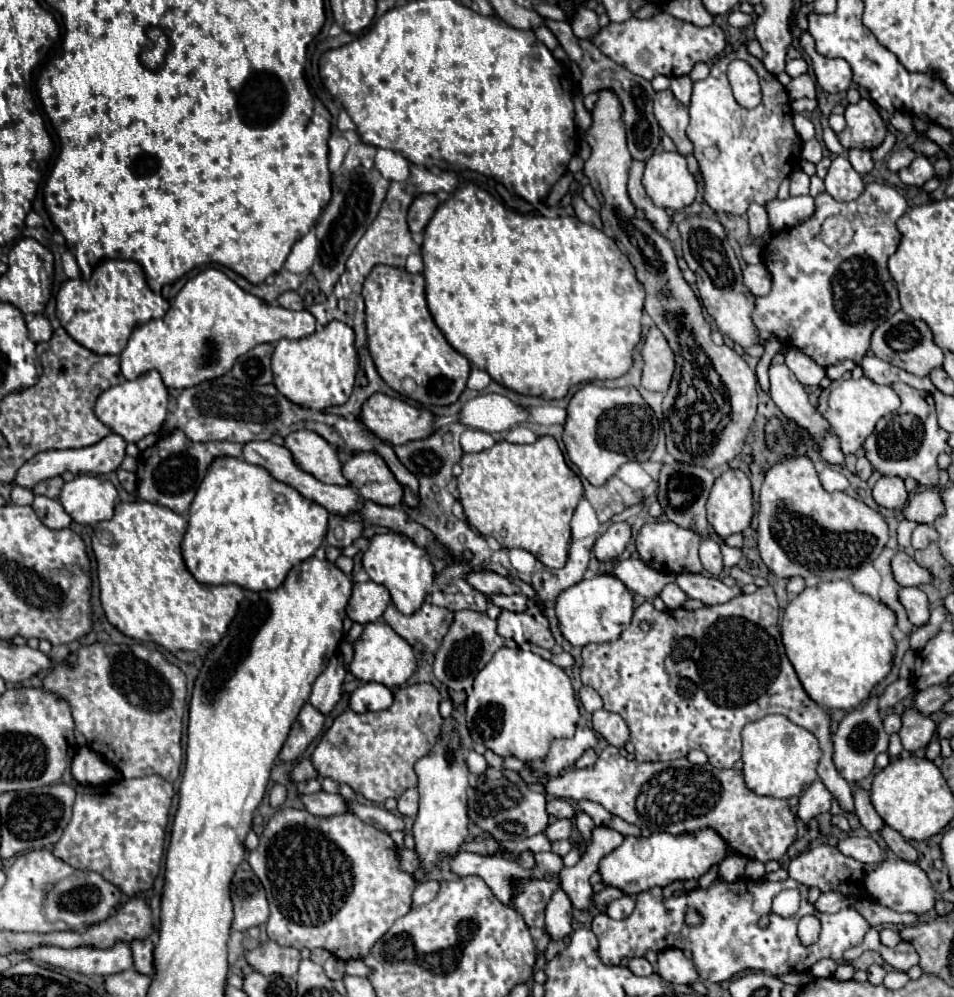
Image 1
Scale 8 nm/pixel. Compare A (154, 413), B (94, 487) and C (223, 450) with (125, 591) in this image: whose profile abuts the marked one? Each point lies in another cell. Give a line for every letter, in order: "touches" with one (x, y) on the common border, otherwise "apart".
A: apart
B: touches (111, 516)
C: touches (161, 506)

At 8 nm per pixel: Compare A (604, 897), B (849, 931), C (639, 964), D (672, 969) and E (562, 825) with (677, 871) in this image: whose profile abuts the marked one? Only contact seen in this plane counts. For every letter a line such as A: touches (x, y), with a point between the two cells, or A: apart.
A: touches (618, 888)
B: touches (648, 889)
C: apart
D: apart
E: apart

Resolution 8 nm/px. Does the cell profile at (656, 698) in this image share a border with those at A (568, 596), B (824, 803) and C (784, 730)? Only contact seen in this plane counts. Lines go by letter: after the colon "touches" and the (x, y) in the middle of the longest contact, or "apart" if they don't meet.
A: touches (615, 638)
B: touches (827, 790)
C: touches (794, 724)

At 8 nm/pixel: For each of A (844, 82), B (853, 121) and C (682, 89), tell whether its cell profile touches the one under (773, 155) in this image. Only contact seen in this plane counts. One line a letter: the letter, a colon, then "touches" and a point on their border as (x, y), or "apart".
A: apart
B: apart
C: touches (691, 94)

